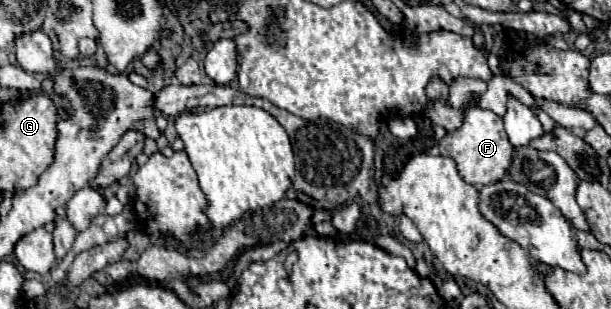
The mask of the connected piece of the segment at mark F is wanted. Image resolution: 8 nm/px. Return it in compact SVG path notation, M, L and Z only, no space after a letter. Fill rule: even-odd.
M474 103L468 105L464 125L460 129L448 133L440 141L438 147L440 147L440 153L444 157L450 157L456 161L462 179L466 183L472 183L478 187L492 185L492 183L500 181L506 175L510 161L512 161L512 153L514 153L514 147L508 141L508 135L506 135L504 125L502 125L502 117L492 113L492 111L478 109Z

